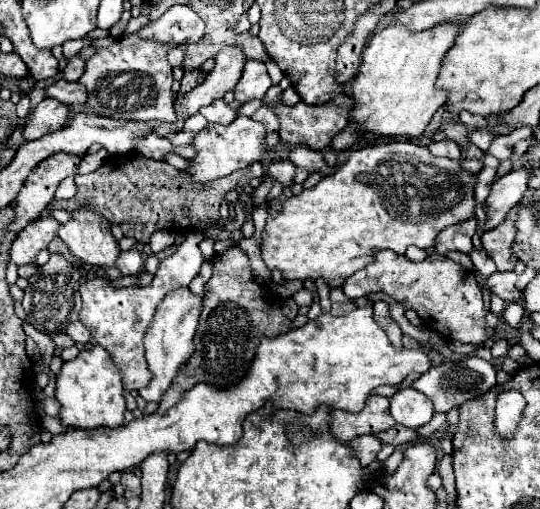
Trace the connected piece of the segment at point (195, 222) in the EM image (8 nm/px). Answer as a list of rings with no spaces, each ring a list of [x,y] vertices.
[[[114,155],[104,161],[94,173],[76,175],[76,195],[72,199],[52,199],[50,205],[40,213],[40,219],[50,215],[54,209],[84,209],[90,207],[94,213],[102,213],[110,223],[118,223],[126,237],[134,237],[146,243],[154,231],[160,229],[204,229],[214,221],[220,221],[220,207],[224,197],[232,189],[244,189],[250,179],[262,175],[262,163],[254,163],[246,169],[234,171],[222,179],[200,185],[192,183],[190,173],[182,173],[166,161],[146,159],[144,155]]]

